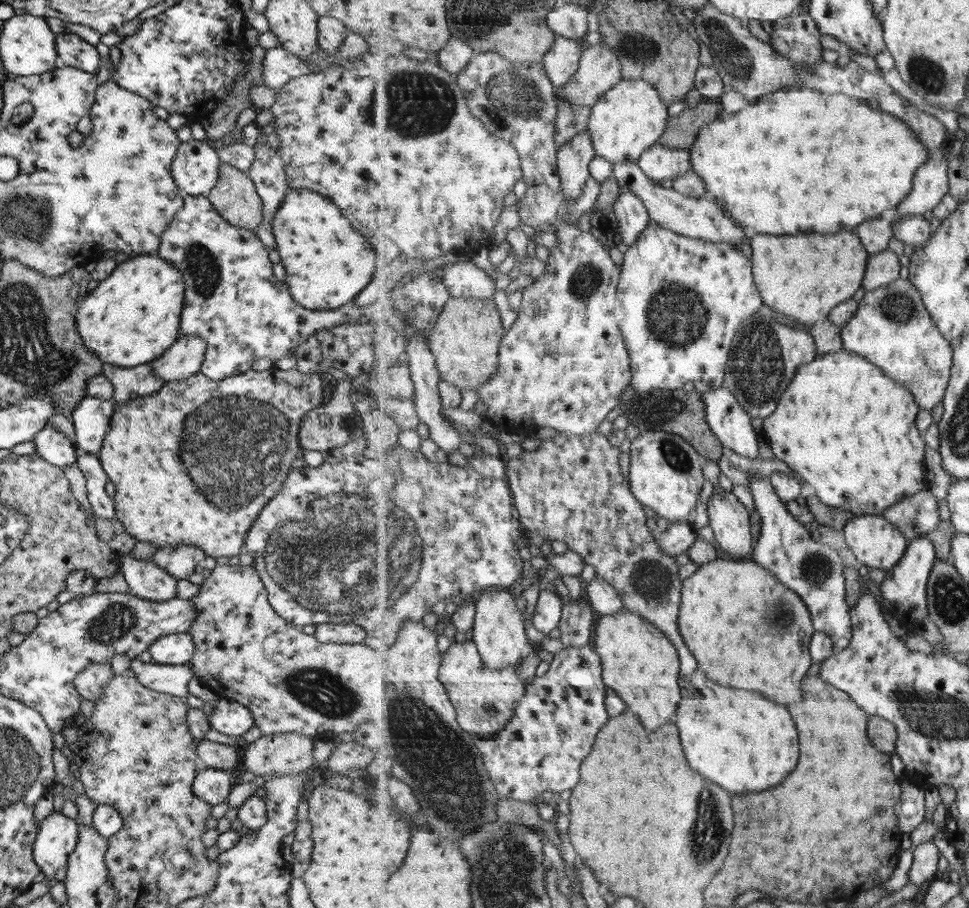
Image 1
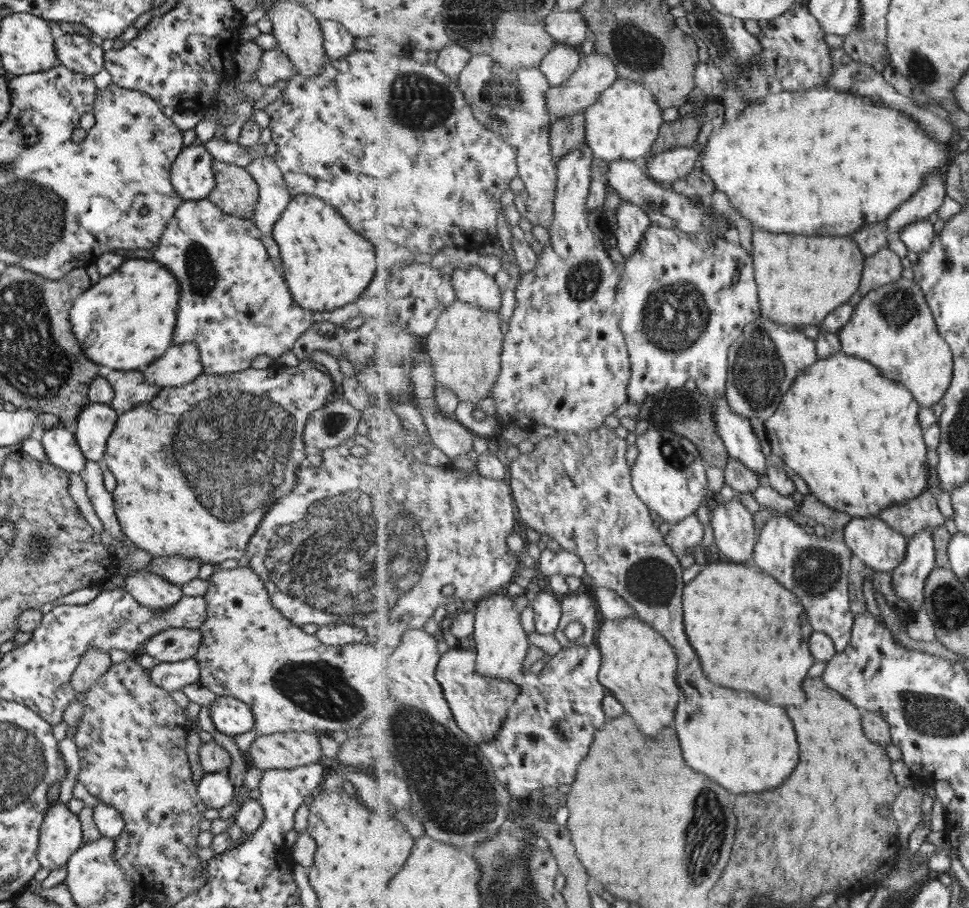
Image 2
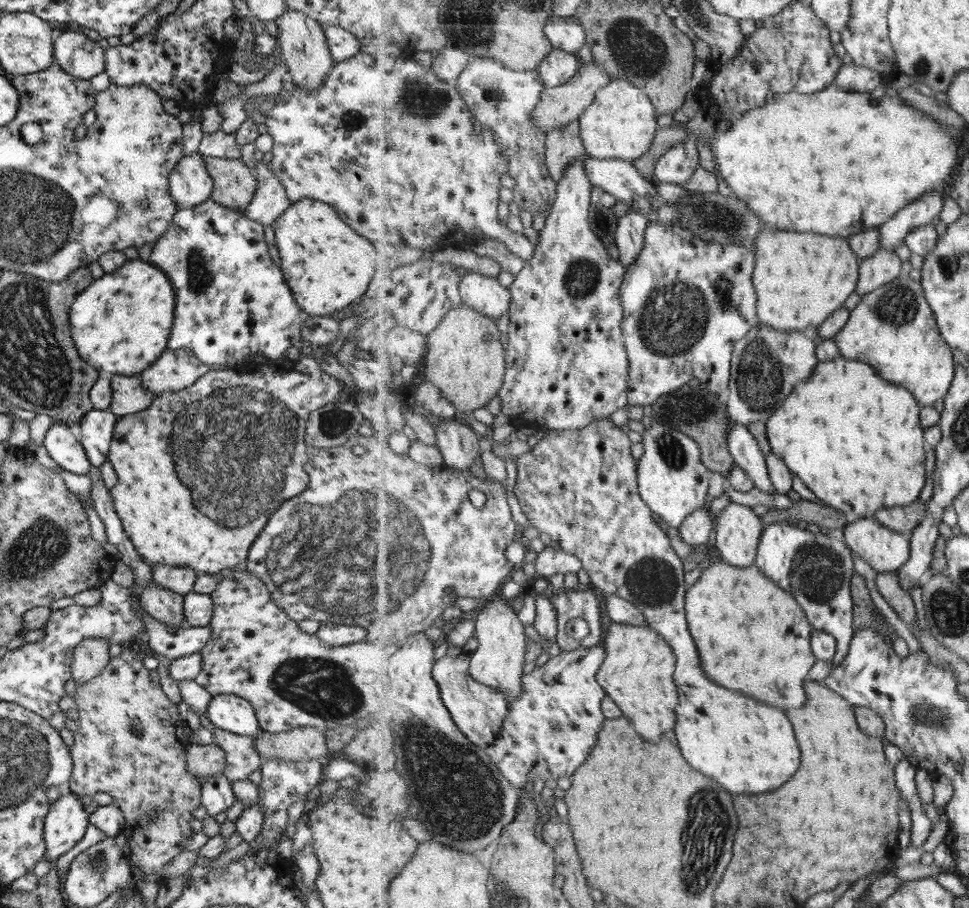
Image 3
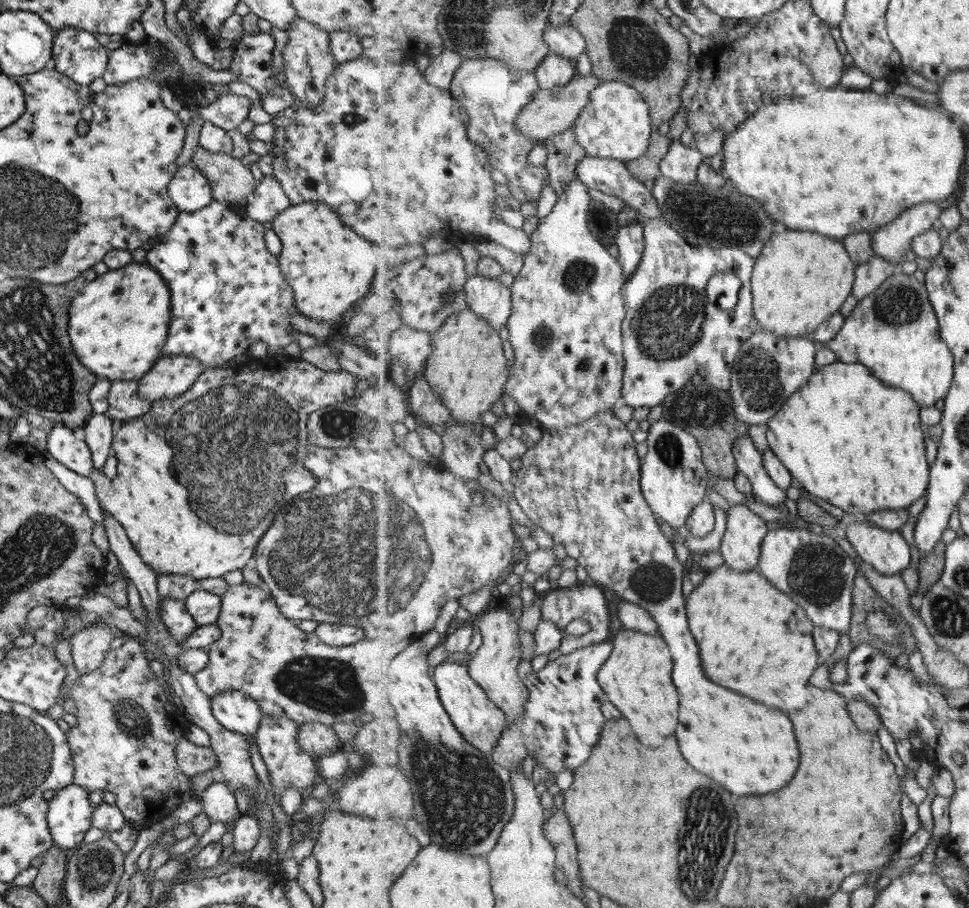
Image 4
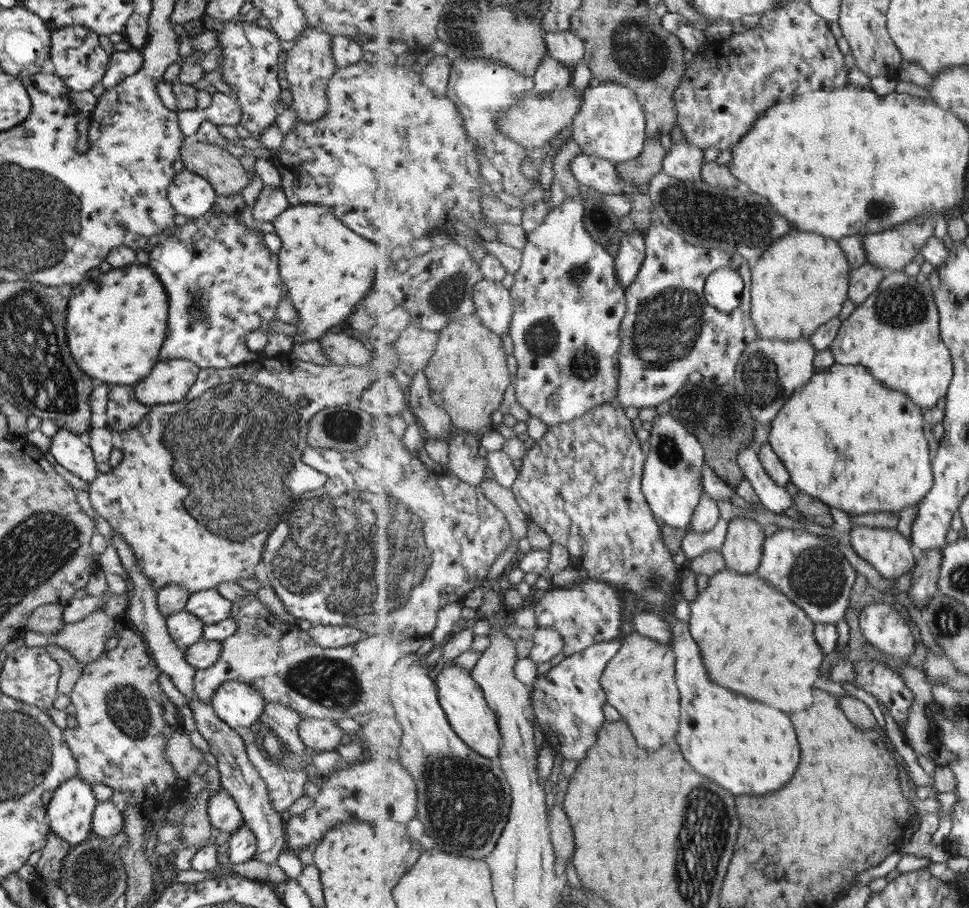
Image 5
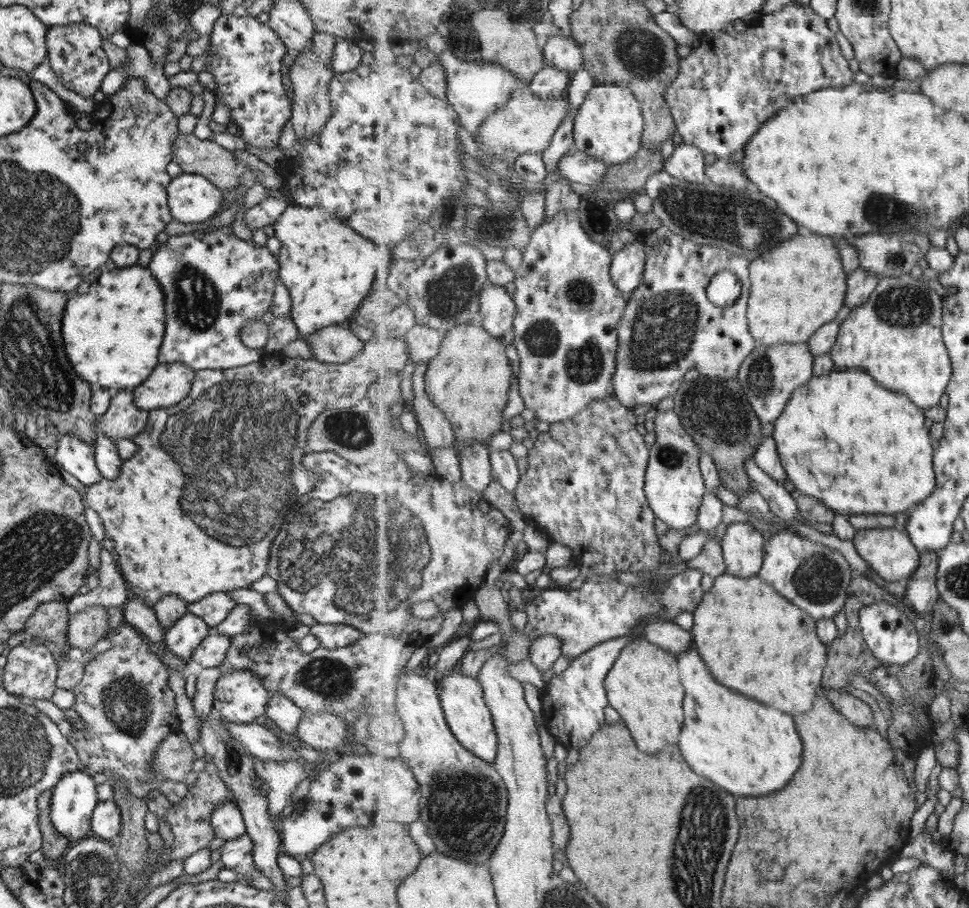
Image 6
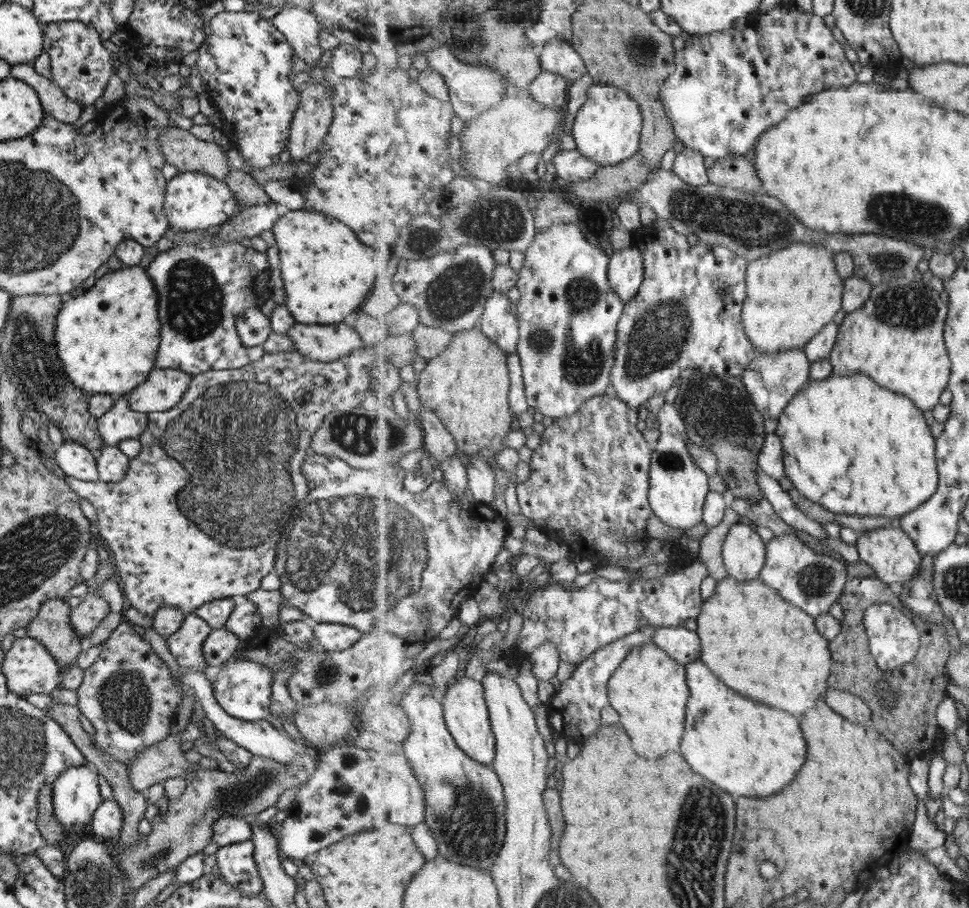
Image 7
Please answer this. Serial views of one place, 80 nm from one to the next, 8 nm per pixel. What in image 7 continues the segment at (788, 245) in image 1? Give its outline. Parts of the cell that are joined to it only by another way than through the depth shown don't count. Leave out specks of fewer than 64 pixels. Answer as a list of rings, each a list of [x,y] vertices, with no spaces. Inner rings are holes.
[[[796,242],[781,252],[773,252],[748,263],[748,298],[743,304],[745,332],[759,352],[774,353],[804,348],[843,309],[845,280],[838,271],[836,253],[825,245]]]

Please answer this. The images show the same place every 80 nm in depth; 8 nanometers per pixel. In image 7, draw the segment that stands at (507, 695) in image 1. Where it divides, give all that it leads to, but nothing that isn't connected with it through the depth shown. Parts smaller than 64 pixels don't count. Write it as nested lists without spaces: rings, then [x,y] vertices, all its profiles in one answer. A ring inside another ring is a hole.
[[[467,676],[455,678],[443,696],[442,704],[449,732],[452,732],[456,743],[475,760],[493,766],[496,759],[496,734],[492,729],[484,684]]]

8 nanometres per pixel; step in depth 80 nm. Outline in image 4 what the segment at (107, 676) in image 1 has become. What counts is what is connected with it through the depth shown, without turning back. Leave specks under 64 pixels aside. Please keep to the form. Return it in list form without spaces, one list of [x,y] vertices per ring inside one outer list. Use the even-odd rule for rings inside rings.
[[[109,623],[92,624],[92,626],[74,632],[67,639],[73,666],[79,674],[86,674],[101,666],[112,641],[110,625]]]

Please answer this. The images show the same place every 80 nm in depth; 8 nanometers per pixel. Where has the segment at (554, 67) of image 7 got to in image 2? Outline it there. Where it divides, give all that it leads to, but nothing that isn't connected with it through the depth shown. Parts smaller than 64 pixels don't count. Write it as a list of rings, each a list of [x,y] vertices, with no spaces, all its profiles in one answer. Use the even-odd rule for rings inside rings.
[[[554,10],[546,16],[545,30],[557,43],[579,48],[587,38],[588,24],[581,10],[561,12]]]

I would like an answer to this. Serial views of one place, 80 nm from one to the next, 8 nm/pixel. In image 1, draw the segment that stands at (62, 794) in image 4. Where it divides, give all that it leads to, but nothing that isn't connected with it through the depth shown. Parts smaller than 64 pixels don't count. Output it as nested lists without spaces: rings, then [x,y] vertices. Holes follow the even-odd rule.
[[[53,811],[41,821],[32,844],[32,859],[40,872],[43,873],[44,878],[48,880],[49,887],[64,880],[67,857],[74,849],[77,833],[78,824],[76,820],[65,817],[59,811]]]

